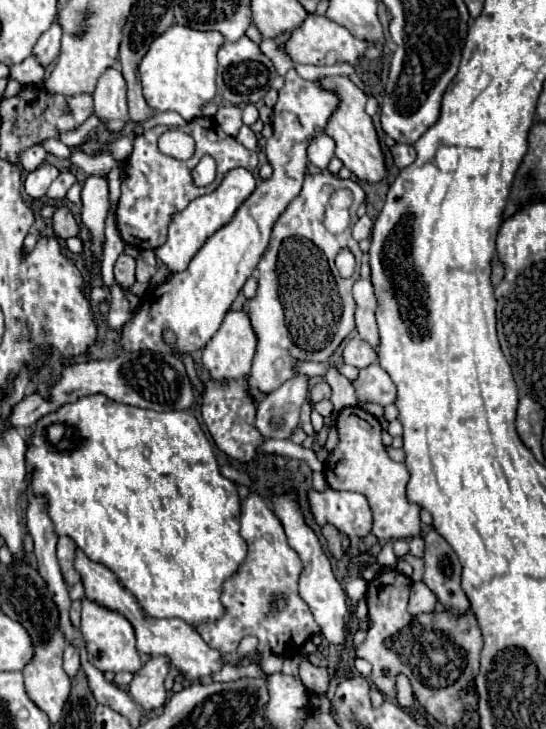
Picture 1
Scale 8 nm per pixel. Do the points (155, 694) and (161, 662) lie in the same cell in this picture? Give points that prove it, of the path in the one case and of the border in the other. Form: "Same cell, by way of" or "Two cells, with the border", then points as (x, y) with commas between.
Same cell, by way of (161, 692), (151, 671)

